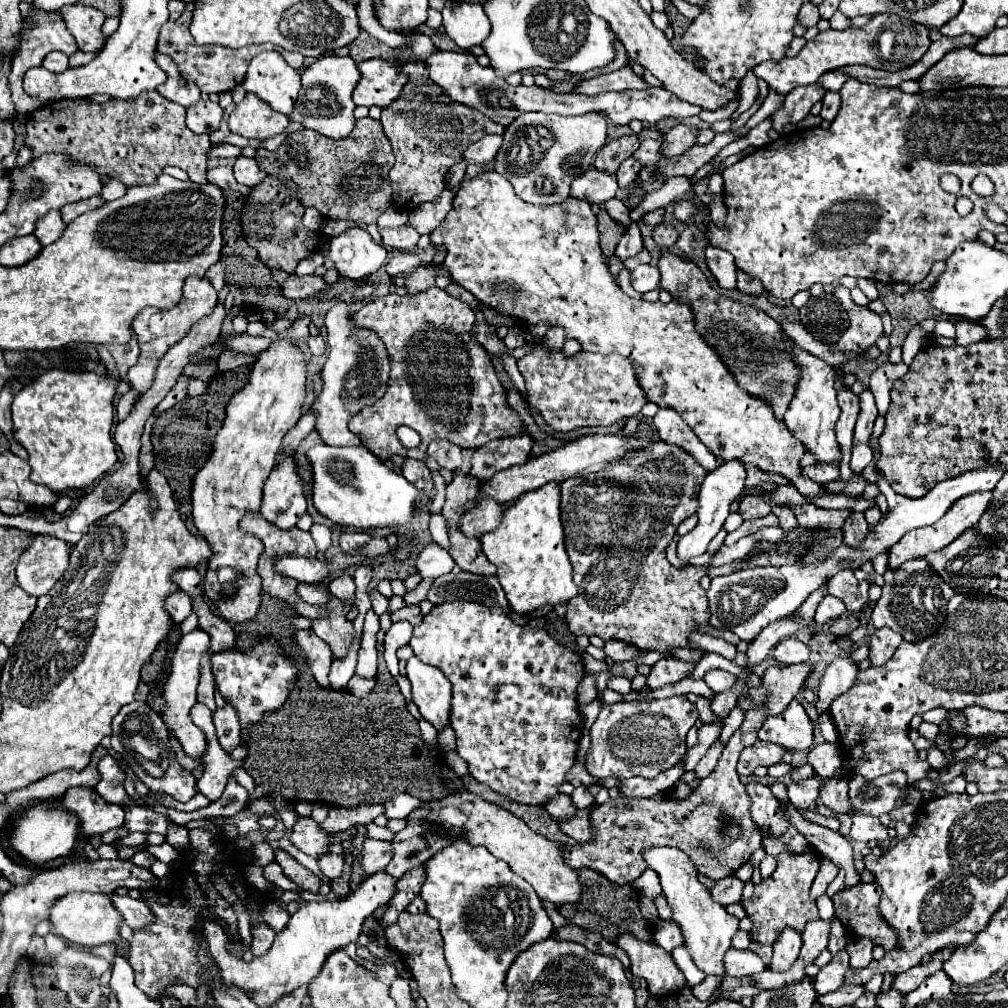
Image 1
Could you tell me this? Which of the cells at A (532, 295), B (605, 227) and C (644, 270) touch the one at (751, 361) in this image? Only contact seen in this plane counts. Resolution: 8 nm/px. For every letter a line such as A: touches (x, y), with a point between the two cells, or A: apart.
A: touches (724, 361)
B: apart
C: touches (660, 273)

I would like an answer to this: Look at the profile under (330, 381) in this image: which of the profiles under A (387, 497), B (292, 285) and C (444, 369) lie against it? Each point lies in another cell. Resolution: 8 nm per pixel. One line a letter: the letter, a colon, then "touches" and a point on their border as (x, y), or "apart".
A: touches (342, 446)
B: apart
C: touches (386, 382)

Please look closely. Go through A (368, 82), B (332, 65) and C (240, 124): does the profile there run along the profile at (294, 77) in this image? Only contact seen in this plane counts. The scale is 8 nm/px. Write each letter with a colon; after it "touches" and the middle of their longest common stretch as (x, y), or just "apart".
A: apart
B: touches (297, 95)
C: touches (267, 103)

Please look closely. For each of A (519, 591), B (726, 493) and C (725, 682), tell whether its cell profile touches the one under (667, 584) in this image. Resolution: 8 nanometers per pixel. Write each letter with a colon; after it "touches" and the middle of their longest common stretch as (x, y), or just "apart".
A: touches (565, 547)
B: touches (698, 490)
C: apart

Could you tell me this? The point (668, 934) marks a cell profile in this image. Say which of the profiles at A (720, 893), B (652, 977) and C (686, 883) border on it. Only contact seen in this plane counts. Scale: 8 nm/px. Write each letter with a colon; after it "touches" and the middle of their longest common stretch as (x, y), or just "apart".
A: apart
B: touches (660, 946)
C: touches (680, 929)

